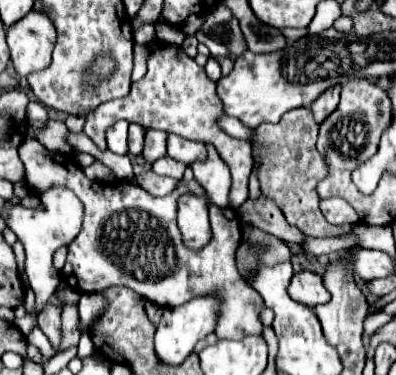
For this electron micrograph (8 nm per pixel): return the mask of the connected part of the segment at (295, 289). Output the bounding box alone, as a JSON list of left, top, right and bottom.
[288,271,328,309]

